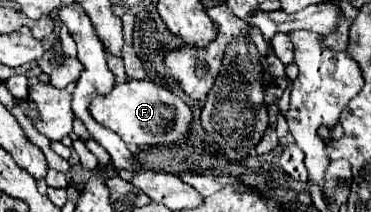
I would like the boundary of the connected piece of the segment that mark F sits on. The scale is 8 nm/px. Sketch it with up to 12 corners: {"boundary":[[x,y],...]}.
{"boundary":[[154,81],[120,83],[90,113],[138,147],[188,137],[192,109]]}

